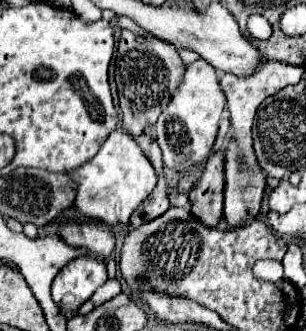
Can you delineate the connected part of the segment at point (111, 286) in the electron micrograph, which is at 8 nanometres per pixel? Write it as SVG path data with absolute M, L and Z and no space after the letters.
M107 279L107 283L103 287L99 287L99 291L95 291L95 295L91 299L87 299L87 303L83 303L83 307L79 307L81 315L87 315L89 311L93 311L95 307L103 305L105 301L117 297L121 293L121 285L117 279Z

